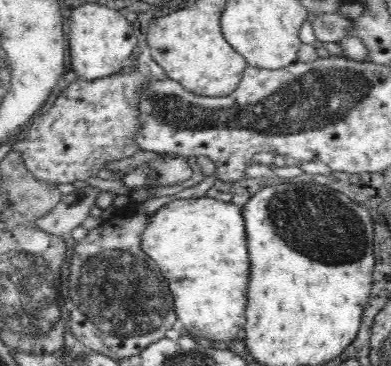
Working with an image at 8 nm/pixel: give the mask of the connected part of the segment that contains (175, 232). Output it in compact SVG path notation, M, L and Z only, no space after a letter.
M207 197L173 200L151 216L142 234L144 254L159 264L165 280L169 282L174 309L179 323L183 325L183 332L205 343L226 345L227 340L230 342L242 337L244 331L250 261L243 218L242 208L233 202L220 202Z

